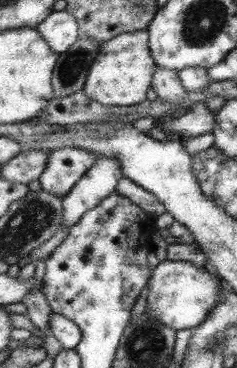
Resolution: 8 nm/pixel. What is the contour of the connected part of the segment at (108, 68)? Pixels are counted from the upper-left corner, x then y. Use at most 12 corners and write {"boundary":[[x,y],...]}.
{"boundary":[[148,30],[101,47],[84,93],[101,104],[147,100],[158,65]]}

